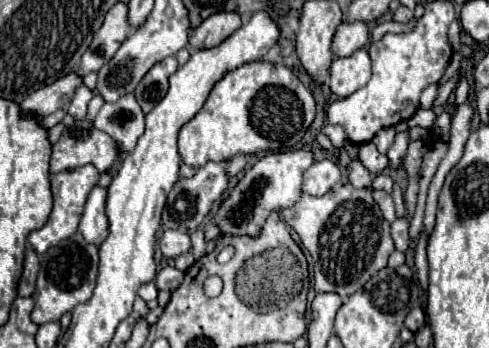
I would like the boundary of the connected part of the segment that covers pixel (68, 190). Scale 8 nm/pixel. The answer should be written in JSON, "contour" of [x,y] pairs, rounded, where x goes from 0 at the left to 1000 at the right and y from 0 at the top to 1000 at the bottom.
{"contour":[[[172,474],[160,486],[143,486],[143,491],[123,491],[115,503],[102,503],[102,526],[106,526],[106,560],[110,560],[110,595],[106,612],[98,624],[98,635],[90,641],[86,658],[74,658],[57,675],[57,698],[78,721],[90,727],[98,710],[119,704],[131,681],[143,681],[147,670],[155,670],[164,624],[168,624],[168,601],[172,601],[172,578],[180,560],[180,543],[188,543],[200,526],[200,486],[192,474]]]}

